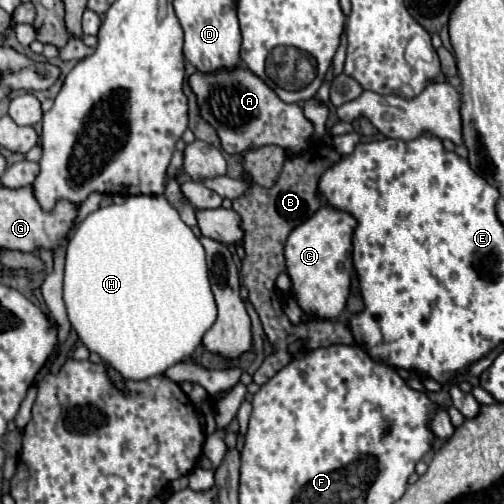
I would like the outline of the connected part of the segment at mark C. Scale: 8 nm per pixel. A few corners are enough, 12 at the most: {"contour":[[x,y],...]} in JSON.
{"contour":[[325,204],[289,234],[297,302],[337,318],[357,220]]}

